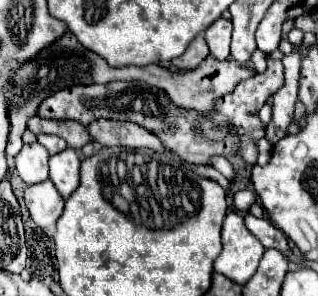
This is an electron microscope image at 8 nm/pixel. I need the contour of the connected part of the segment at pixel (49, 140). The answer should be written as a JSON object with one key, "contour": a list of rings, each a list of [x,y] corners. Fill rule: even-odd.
{"contour":[[[41,134],[41,136],[37,136],[37,140],[39,140],[39,144],[43,144],[49,150],[49,154],[57,154],[57,152],[63,152],[67,148],[67,142],[63,138],[57,138],[57,136]]]}

